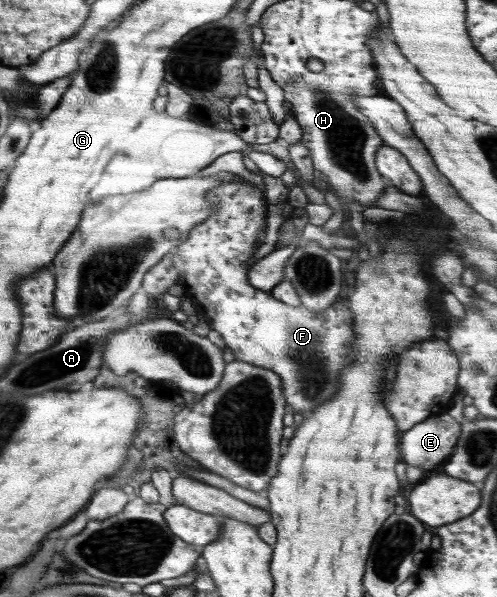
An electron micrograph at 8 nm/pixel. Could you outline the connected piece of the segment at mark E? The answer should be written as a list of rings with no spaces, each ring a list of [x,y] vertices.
[[[448,413],[425,419],[401,436],[401,460],[425,470],[443,466],[443,460],[454,451],[459,435],[460,424]]]

